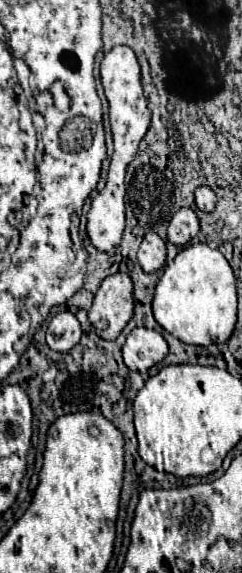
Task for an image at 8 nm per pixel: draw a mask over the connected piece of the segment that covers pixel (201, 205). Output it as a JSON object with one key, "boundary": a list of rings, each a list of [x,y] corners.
{"boundary":[[[201,186],[201,188],[195,190],[195,204],[197,204],[199,210],[213,212],[215,210],[215,202],[217,202],[217,198],[215,198],[215,192],[211,188]]]}

